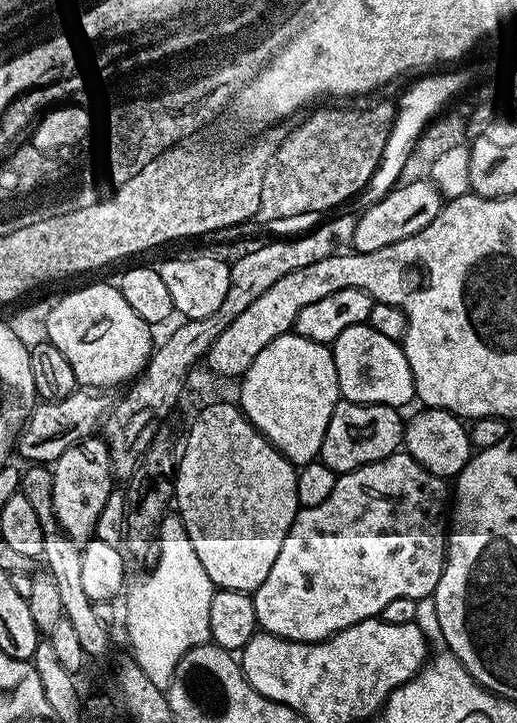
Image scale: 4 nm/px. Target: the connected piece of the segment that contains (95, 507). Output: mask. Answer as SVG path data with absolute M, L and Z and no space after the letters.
M98 436L73 444L53 463L54 512L60 528L77 544L87 543L95 535L98 516L106 506L106 499L114 491L112 456L108 445Z

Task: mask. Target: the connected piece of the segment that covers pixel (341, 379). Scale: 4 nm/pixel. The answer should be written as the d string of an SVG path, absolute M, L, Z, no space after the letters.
M366 323L342 330L342 334L338 334L338 338L332 341L330 347L334 366L338 370L338 386L343 399L355 404L388 404L397 410L403 409L403 404L413 403L416 387L410 374L410 362L406 362L404 349L397 341L378 334L378 330Z

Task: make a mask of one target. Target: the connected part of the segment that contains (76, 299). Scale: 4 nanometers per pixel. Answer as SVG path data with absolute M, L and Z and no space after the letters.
M115 283L88 284L57 299L48 314L46 340L66 354L77 385L101 390L112 390L123 380L135 381L154 351L149 324L130 310L130 302L122 298Z

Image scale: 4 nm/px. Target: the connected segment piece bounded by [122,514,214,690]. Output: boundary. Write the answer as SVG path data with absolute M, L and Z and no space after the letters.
M169 514L160 523L160 530L156 533L156 547L154 557L156 565L152 568L149 576L144 576L136 585L129 587L126 592L128 601L122 604L122 624L128 627L128 644L132 647L131 659L142 666L146 678L154 682L154 686L168 689L174 678L174 670L178 662L187 652L200 644L209 643L212 639L210 634L210 598L214 591L214 585L210 574L202 570L202 561L198 559L198 553L194 551L194 545L190 542L190 534L186 534L184 524L179 515Z

